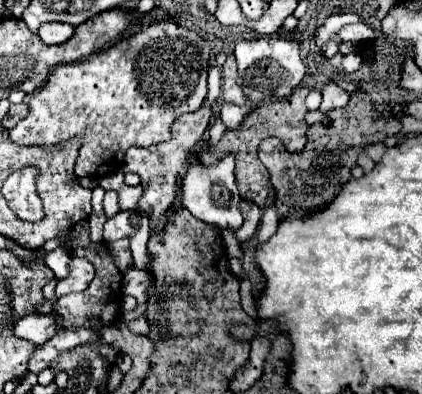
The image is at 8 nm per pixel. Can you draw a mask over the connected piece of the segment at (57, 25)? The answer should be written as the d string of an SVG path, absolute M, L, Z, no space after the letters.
M46 22L40 26L38 36L46 44L62 44L62 42L68 42L70 36L74 36L74 26L64 22Z

